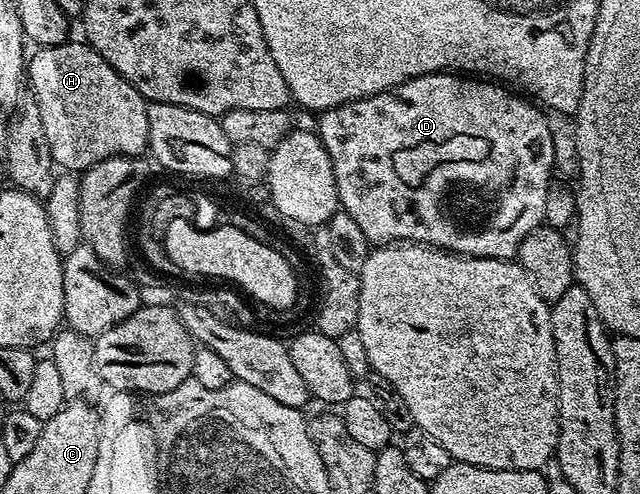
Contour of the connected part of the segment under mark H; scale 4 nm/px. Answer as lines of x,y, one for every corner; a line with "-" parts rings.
88,43
41,46
27,64
27,78
37,94
36,111
41,113
43,130
58,169
84,173
99,161
113,156
136,157
149,147
149,109
144,96
124,80

